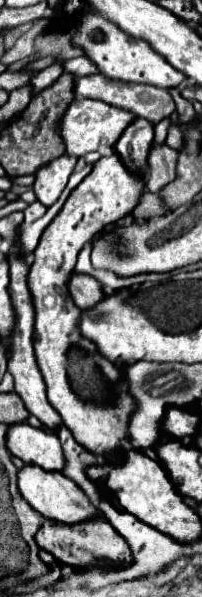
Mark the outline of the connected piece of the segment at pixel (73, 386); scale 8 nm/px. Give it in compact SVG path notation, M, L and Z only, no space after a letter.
M116 153L112 157L102 157L90 175L70 193L70 199L54 217L54 223L50 223L50 227L42 233L28 275L28 287L32 291L32 305L36 311L34 351L46 381L48 401L56 407L74 439L92 455L106 457L110 463L118 461L124 445L130 443L128 423L134 407L138 405L128 391L122 367L100 357L98 347L78 331L82 311L72 303L70 295L66 295L66 279L70 279L70 271L74 271L82 247L98 231L102 231L104 225L132 213L142 193L144 181L130 173Z

